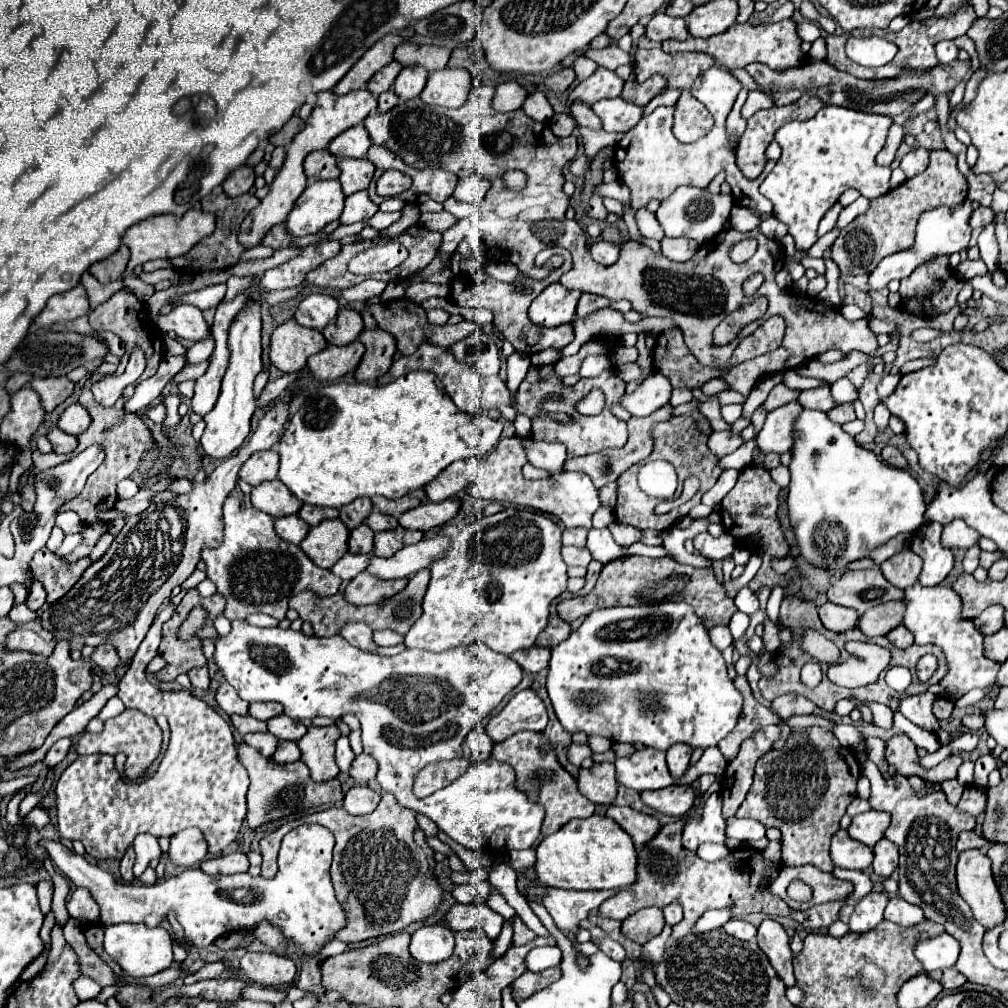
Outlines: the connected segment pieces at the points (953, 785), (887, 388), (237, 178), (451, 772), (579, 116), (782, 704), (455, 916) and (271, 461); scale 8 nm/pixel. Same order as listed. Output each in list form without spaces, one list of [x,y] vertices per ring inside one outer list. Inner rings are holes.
[[[946,780],[946,782],[942,782],[942,790],[944,790],[950,804],[958,804],[958,800],[964,792],[964,786],[960,786],[958,780]]]
[[[886,374],[886,376],[878,382],[878,386],[876,386],[878,396],[880,396],[880,398],[890,396],[890,394],[894,392],[894,388],[898,386],[898,380],[900,380],[900,374]]]
[[[240,166],[238,170],[234,170],[224,182],[222,182],[222,188],[228,196],[240,196],[240,194],[246,194],[252,186],[254,186],[254,170],[250,166]]]
[[[466,758],[428,764],[414,778],[414,794],[416,794],[416,798],[430,796],[432,792],[452,784],[466,770],[468,770],[468,760]]]
[[[572,102],[570,106],[570,114],[574,116],[576,124],[578,126],[588,126],[588,128],[594,128],[594,130],[600,130],[600,118],[592,112],[592,108],[584,102]]]
[[[784,694],[784,696],[778,696],[774,702],[774,712],[780,716],[780,718],[790,718],[794,714],[808,714],[808,712],[814,712],[816,706],[814,702],[810,702],[808,698],[804,696],[796,696],[796,694]]]
[[[454,904],[446,916],[444,922],[450,930],[460,932],[460,930],[470,930],[470,928],[484,928],[486,936],[490,940],[496,940],[500,936],[504,918],[490,910],[488,906],[480,904]]]
[[[262,450],[252,454],[240,468],[240,480],[250,486],[274,480],[278,474],[278,454],[274,450]]]

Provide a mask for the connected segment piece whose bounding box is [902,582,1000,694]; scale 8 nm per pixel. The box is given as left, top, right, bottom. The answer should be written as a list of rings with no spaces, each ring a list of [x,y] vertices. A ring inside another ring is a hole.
[[[916,582],[904,590],[902,600],[906,604],[902,624],[914,634],[914,642],[936,644],[944,650],[944,656],[948,660],[948,674],[940,682],[942,686],[966,694],[972,688],[986,688],[994,684],[1000,664],[984,658],[982,652],[984,636],[972,626],[972,620],[960,620],[960,596],[952,588],[944,588],[944,586],[924,588]]]

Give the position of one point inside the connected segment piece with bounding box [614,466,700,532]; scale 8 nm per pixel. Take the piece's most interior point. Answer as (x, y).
(633, 507)

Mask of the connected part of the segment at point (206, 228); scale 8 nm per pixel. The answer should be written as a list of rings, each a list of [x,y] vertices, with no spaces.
[[[188,210],[182,218],[174,220],[172,214],[156,214],[152,218],[146,218],[142,222],[138,222],[136,226],[130,226],[124,236],[122,242],[130,248],[130,262],[122,275],[124,287],[133,292],[142,302],[147,302],[154,294],[154,286],[146,283],[139,283],[139,278],[133,275],[133,269],[138,264],[144,264],[148,260],[154,258],[174,258],[174,256],[182,256],[186,254],[194,244],[198,244],[202,238],[206,238],[208,234],[212,234],[212,230],[216,228],[216,218],[214,214],[206,214],[202,210]]]

